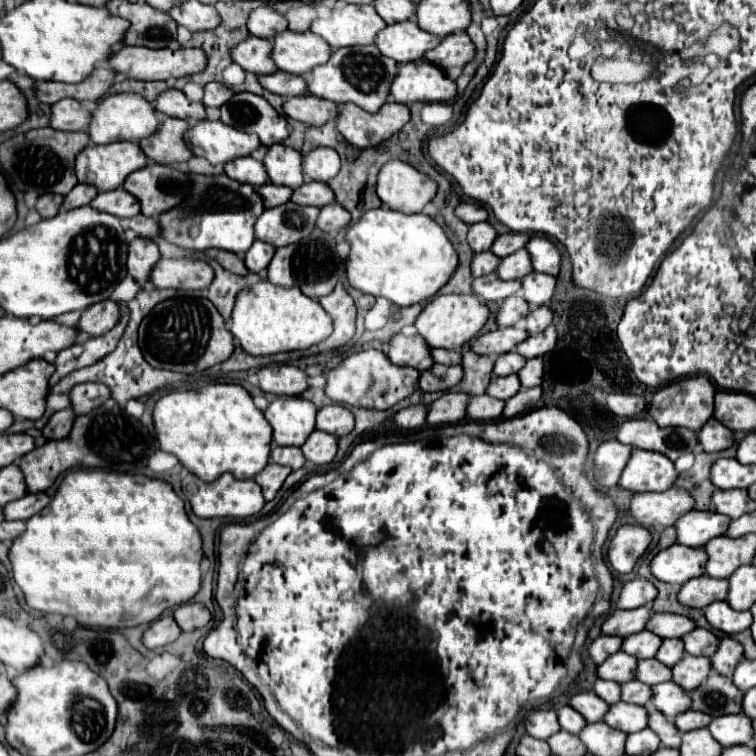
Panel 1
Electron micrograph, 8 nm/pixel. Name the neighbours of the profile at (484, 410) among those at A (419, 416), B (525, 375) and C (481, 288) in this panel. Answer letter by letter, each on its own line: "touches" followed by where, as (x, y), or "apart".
A: apart
B: apart
C: apart

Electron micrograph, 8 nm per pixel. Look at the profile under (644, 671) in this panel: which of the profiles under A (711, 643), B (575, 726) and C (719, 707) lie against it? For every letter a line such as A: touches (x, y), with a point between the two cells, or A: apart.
A: apart
B: apart
C: apart

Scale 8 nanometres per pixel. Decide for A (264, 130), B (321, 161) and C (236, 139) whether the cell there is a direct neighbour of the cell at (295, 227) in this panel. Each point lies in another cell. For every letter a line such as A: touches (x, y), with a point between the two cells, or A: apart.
A: apart
B: apart
C: apart

